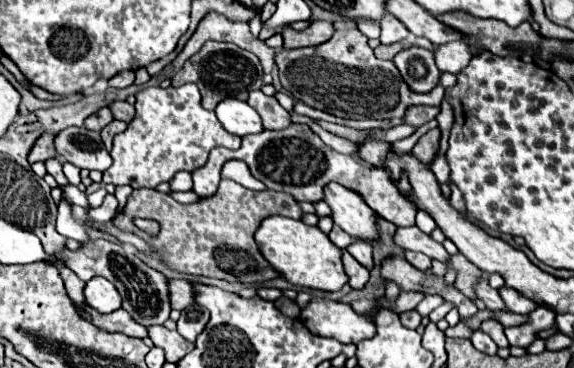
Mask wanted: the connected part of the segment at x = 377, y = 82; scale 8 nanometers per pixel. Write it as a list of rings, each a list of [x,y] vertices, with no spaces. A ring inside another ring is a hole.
[[[359,30],[335,32],[331,40],[319,46],[281,50],[279,54],[275,54],[275,64],[279,66],[283,88],[291,92],[295,100],[339,118],[401,118],[405,114],[405,108],[413,104],[439,106],[445,92],[443,86],[435,86],[425,94],[413,92],[405,84],[393,62],[379,60],[373,54],[373,48],[367,44],[367,36],[363,36]]]

